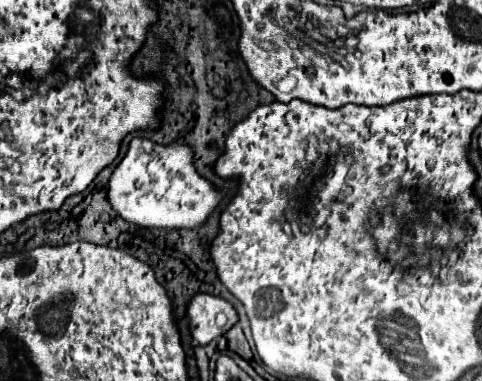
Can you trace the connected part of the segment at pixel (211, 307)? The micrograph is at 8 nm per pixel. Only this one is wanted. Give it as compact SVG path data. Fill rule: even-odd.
M200 294L192 304L188 306L190 316L190 332L196 344L208 344L216 338L220 338L224 332L228 332L236 322L238 314L230 302L226 302L220 296L208 296ZM218 318L226 320L224 324L218 324Z

